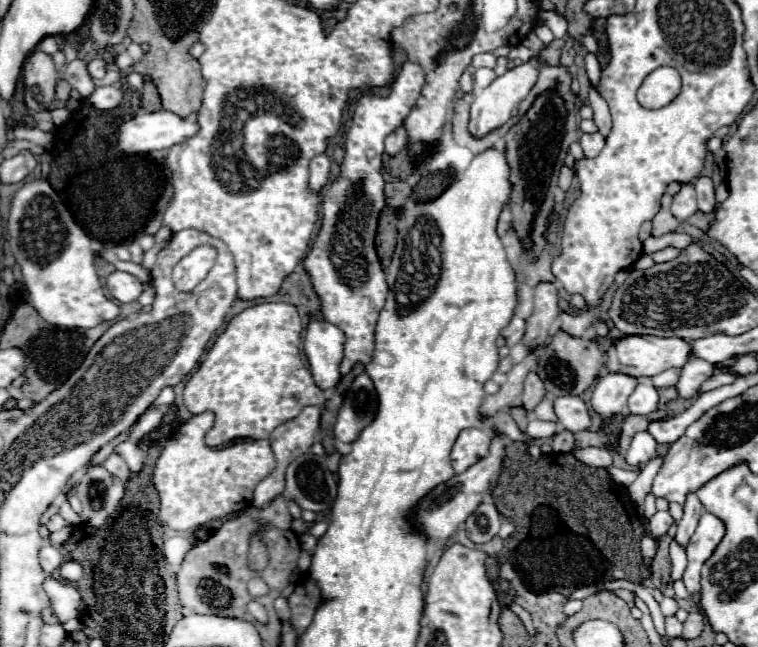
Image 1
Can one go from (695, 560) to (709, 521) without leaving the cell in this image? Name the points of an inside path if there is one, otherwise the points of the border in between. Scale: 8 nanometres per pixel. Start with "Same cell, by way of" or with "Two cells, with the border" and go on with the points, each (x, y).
Same cell, by way of (703, 541)

